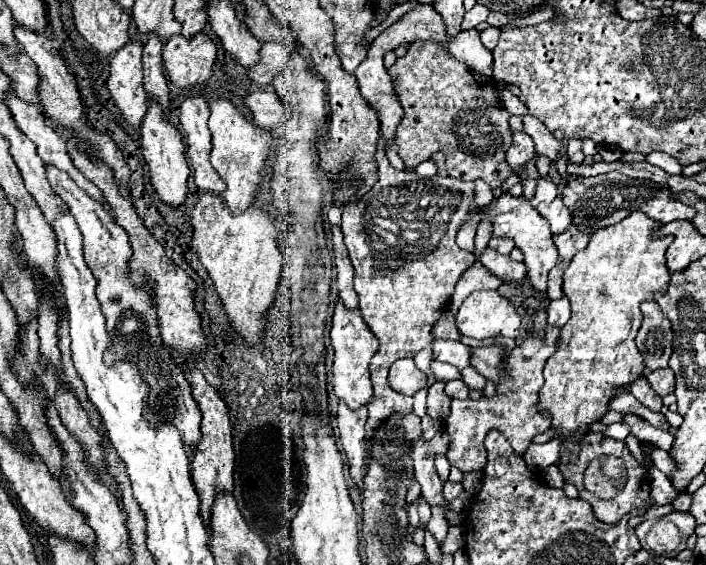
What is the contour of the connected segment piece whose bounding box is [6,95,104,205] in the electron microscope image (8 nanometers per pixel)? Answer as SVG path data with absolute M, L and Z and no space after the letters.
M10 95L6 99L6 105L8 105L16 125L20 127L20 131L24 131L28 135L28 139L34 141L42 161L66 171L82 191L86 191L96 203L104 205L104 197L102 197L100 189L96 185L92 185L74 167L74 163L66 151L66 141L62 141L62 137L46 123L44 109L36 107L36 105L28 105L26 101L20 101L20 97L16 97L16 95Z

